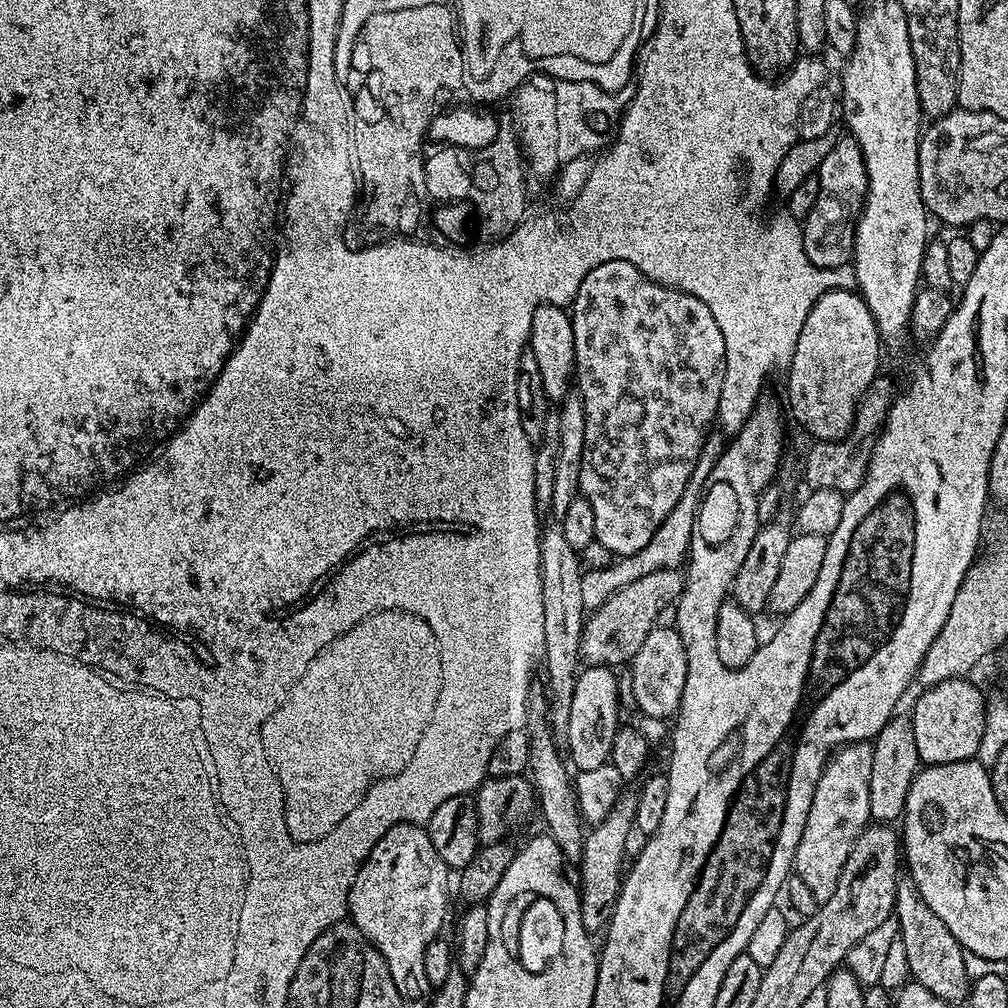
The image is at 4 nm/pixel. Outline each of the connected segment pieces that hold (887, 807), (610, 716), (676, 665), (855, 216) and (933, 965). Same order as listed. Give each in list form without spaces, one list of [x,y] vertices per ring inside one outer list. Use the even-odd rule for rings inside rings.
[[[893,715],[886,726],[882,726],[872,744],[874,766],[870,770],[870,817],[882,824],[892,824],[903,817],[912,779],[922,767],[918,745],[914,742],[914,726],[907,715],[900,715]]]
[[[588,666],[579,673],[574,687],[571,703],[570,720],[564,736],[568,738],[567,759],[577,773],[598,770],[598,766],[609,763],[610,745],[621,723],[622,712],[619,702],[617,673],[608,666]],[[572,759],[572,760],[571,760]]]
[[[675,627],[652,628],[650,634],[646,634],[646,642],[642,642],[638,654],[634,654],[630,661],[631,668],[634,701],[637,702],[636,712],[641,717],[649,716],[664,721],[675,717],[680,708],[682,690],[686,686],[686,650]]]
[[[851,138],[837,139],[830,154],[822,158],[822,166],[815,178],[818,182],[818,198],[814,202],[814,210],[810,210],[802,222],[806,258],[810,258],[810,262],[819,268],[837,268],[853,259],[856,221],[860,218],[868,193],[868,171],[858,142]]]
[[[901,877],[896,887],[895,916],[899,919],[899,939],[904,944],[905,960],[911,979],[942,998],[950,1006],[963,1005],[971,992],[972,979],[966,974],[965,950],[942,918],[922,901],[911,877]]]

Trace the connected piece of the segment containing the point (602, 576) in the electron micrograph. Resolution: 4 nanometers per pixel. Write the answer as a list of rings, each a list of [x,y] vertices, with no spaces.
[[[712,430],[704,437],[704,445],[700,451],[699,458],[691,474],[691,481],[686,484],[682,498],[674,510],[667,515],[662,526],[655,531],[654,537],[642,548],[638,555],[621,557],[608,567],[603,569],[587,569],[582,575],[581,597],[584,609],[593,612],[602,602],[606,602],[622,586],[636,582],[638,578],[644,578],[652,574],[654,570],[677,568],[689,555],[692,543],[693,522],[696,520],[696,512],[699,508],[700,499],[703,496],[708,478],[712,473],[712,467],[718,462],[718,458],[724,453],[726,437],[723,431]]]

